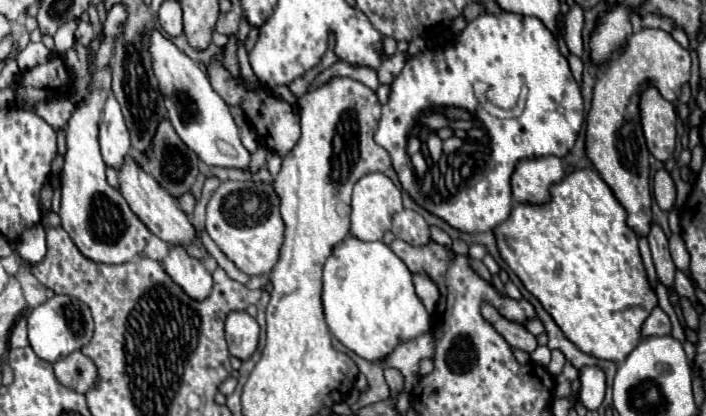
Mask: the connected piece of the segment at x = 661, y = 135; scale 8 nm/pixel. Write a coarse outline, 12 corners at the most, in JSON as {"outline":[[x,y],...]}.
{"outline":[[655,88],[641,94],[649,152],[665,162],[675,152],[677,114]]}

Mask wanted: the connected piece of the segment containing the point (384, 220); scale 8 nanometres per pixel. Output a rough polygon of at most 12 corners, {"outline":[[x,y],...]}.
{"outline":[[385,174],[353,188],[351,234],[383,240],[401,212],[401,192]]}

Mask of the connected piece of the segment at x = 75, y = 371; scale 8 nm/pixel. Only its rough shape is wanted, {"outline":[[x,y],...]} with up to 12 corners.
{"outline":[[83,352],[59,360],[57,380],[87,394],[99,380],[97,366]]}

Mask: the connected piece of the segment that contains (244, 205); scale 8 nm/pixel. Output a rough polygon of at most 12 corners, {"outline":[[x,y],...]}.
{"outline":[[221,182],[205,228],[245,274],[269,274],[285,224],[271,184]]}

